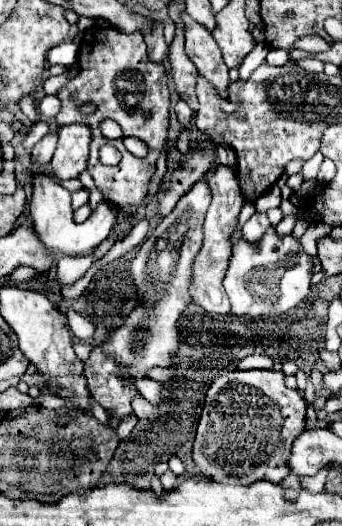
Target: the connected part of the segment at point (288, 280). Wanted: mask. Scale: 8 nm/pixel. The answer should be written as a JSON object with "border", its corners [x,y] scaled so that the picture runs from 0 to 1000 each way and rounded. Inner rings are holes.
{"border":[[[784,432],[772,451],[749,462],[702,454],[684,466],[673,504],[655,527],[655,549],[678,576],[684,599],[766,603],[813,599],[865,584],[895,568],[912,530],[912,489],[883,473],[883,462],[848,447],[813,447],[801,432]]]}

